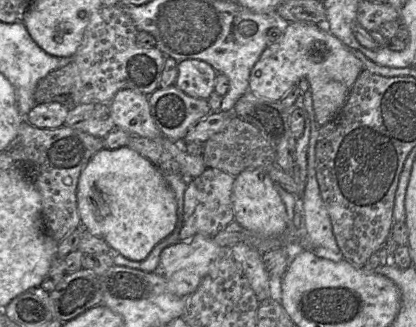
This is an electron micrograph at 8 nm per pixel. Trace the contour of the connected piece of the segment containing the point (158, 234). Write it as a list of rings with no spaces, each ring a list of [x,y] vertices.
[[[127,146],[117,149],[103,148],[91,157],[80,173],[76,200],[81,226],[92,235],[105,240],[114,254],[133,261],[144,260],[176,228],[177,202],[164,173]]]

